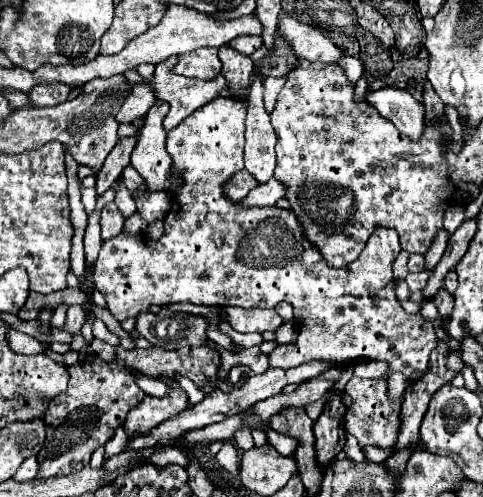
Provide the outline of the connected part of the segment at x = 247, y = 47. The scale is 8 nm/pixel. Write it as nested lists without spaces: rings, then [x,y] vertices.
[[[241,36],[241,38],[235,38],[233,42],[229,42],[229,46],[233,46],[237,52],[247,54],[247,56],[251,56],[261,44],[263,44],[261,36]]]

